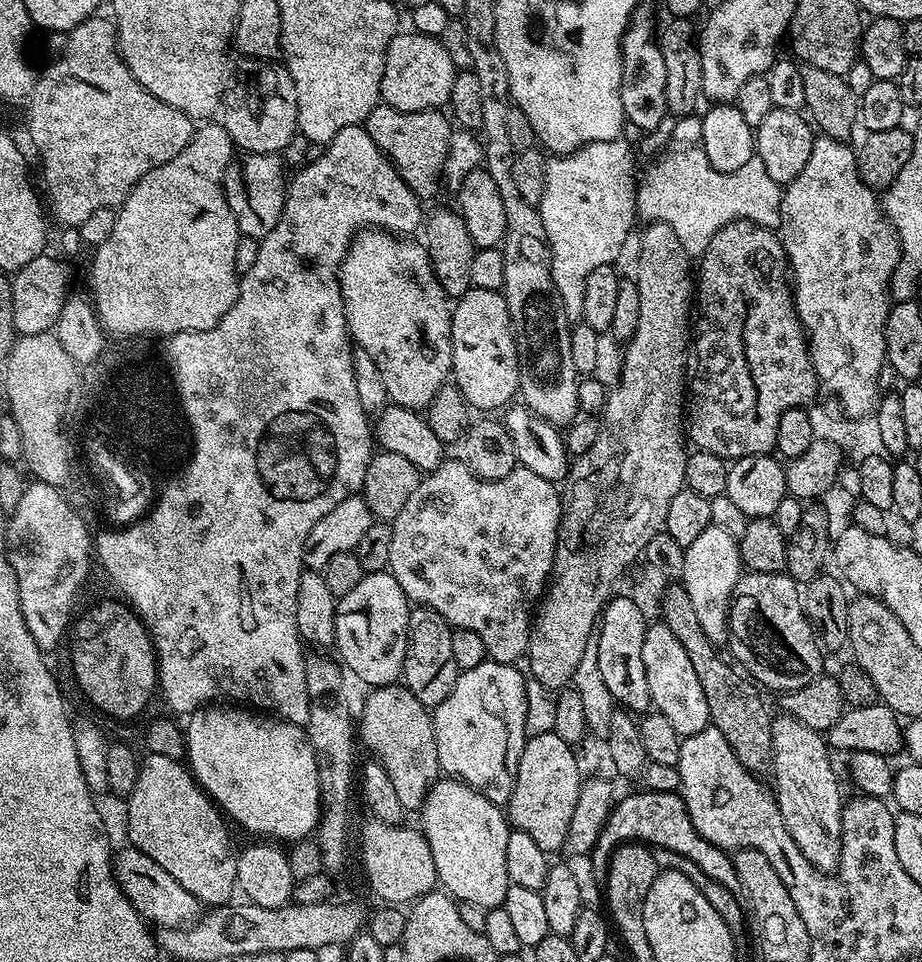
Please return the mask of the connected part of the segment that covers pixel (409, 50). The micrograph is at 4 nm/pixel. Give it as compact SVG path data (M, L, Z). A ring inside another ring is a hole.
M415 30L401 31L390 42L382 70L380 98L394 110L430 112L447 105L458 69L451 62L443 39Z

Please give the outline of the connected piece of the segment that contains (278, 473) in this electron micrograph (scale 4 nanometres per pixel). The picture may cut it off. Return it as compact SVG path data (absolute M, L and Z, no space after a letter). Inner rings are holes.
M361 125L346 126L346 130L338 130L338 134L334 134L334 138L323 149L324 152L315 157L311 162L304 165L295 173L296 176L291 177L290 183L286 188L284 198L284 212L278 218L278 222L274 226L274 230L270 230L270 234L266 234L260 240L260 249L258 250L258 262L254 262L254 270L243 273L240 280L240 292L236 295L236 304L222 318L222 322L218 322L218 326L214 326L210 330L202 330L201 332L179 332L174 334L171 345L171 360L175 365L176 379L179 380L180 390L183 392L184 402L188 408L188 414L192 419L192 424L196 428L196 440L198 442L198 450L195 451L193 460L188 466L187 475L183 476L177 483L172 482L172 487L163 495L163 501L160 507L156 509L156 513L151 515L151 519L137 525L127 526L112 526L109 532L95 533L94 536L94 556L100 559L100 564L104 567L104 572L120 587L119 595L130 605L133 612L144 621L148 631L152 634L152 645L156 647L156 662L158 665L158 692L164 700L176 712L185 712L191 714L207 705L209 702L216 702L219 696L229 696L229 701L243 702L245 705L251 706L256 710L263 710L268 714L275 714L279 719L288 721L289 724L298 724L301 726L307 725L310 718L310 698L306 690L306 666L304 665L304 657L306 655L305 645L300 639L300 631L298 630L298 622L296 621L296 611L298 610L298 582L300 581L301 572L305 571L304 566L304 547L308 541L308 535L314 525L321 520L326 514L330 514L330 510L334 510L334 506L338 506L338 502L342 502L347 496L357 495L364 487L364 479L366 478L366 466L370 462L374 451L374 432L370 427L369 413L364 411L362 402L358 398L358 386L354 382L354 374L352 373L352 350L354 347L353 341L350 339L348 331L348 320L344 317L344 300L340 297L340 281L338 273L340 263L344 261L345 254L348 253L348 248L351 246L354 237L361 230L367 229L369 226L376 226L380 220L380 215L383 214L384 208L412 208L418 204L417 197L411 195L407 188L404 187L402 178L398 174L398 170L387 158L382 154L382 150L378 150L378 146L374 146L374 138L370 138L370 134Z

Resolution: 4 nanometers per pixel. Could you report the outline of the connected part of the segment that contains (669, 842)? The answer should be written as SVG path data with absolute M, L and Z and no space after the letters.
M639 790L615 801L612 813L606 818L606 826L602 826L602 834L598 834L598 842L594 842L590 853L592 860L592 876L600 882L608 879L608 863L619 844L639 842L652 848L674 850L674 854L682 854L682 858L690 858L705 874L710 874L714 882L726 886L730 894L744 896L744 887L738 878L738 870L734 870L732 856L727 851L702 838L698 830L694 830L694 822L690 822L690 814L684 805L680 792L649 792Z

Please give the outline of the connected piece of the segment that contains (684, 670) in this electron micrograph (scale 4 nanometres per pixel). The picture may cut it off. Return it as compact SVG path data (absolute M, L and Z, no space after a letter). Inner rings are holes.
M662 622L653 623L642 642L642 666L646 666L646 686L650 686L652 708L668 719L680 737L693 736L709 727L710 709L693 663L678 639Z

